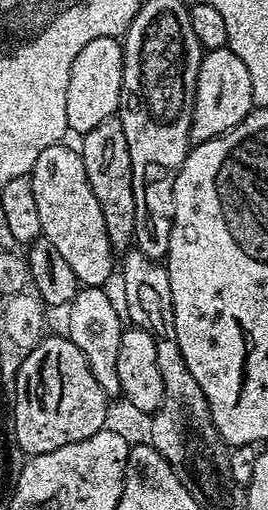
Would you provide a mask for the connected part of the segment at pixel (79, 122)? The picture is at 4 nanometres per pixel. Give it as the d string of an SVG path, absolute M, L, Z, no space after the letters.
M116 37L93 38L81 46L81 54L73 58L73 70L69 70L69 90L65 94L65 118L72 133L82 134L101 126L119 111L121 78L123 77L123 46Z

